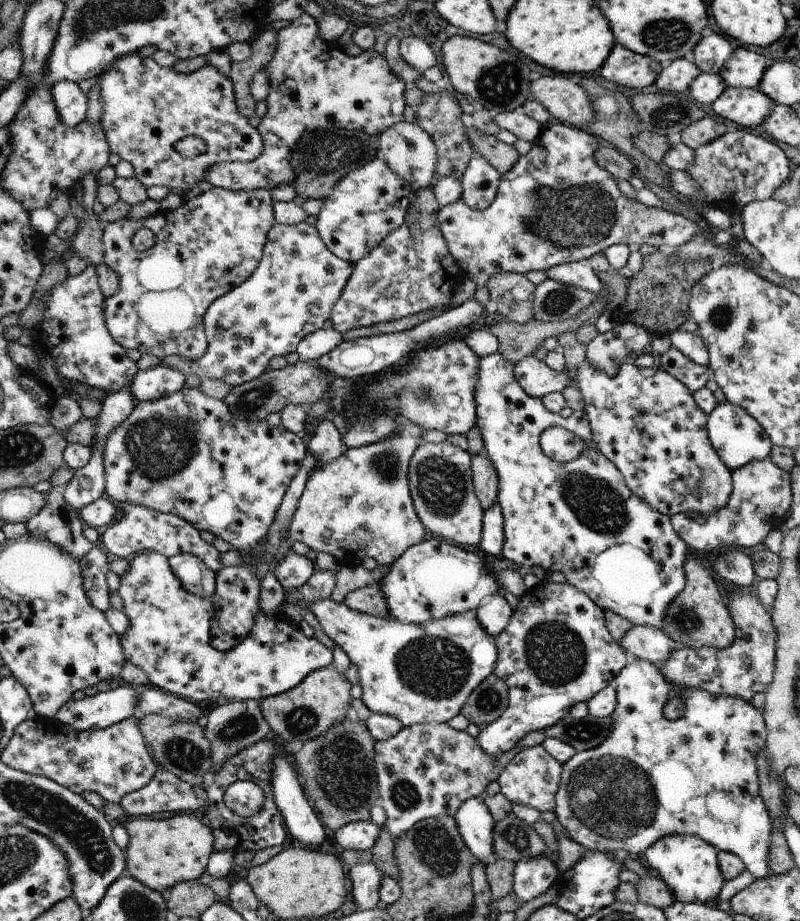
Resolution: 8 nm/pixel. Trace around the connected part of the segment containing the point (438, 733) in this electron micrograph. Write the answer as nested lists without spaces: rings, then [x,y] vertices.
[[[424,723],[404,726],[396,736],[376,742],[375,775],[379,788],[380,806],[385,810],[386,822],[396,840],[409,828],[430,817],[453,816],[465,800],[484,794],[486,786],[502,774],[505,766],[524,750],[523,746],[493,757],[465,730],[457,730],[448,723]]]

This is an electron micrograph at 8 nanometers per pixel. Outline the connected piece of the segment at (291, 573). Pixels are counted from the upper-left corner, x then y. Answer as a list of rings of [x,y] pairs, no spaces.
[[[292,548],[274,567],[273,573],[286,591],[304,586],[315,574],[314,564],[306,555],[297,554]]]

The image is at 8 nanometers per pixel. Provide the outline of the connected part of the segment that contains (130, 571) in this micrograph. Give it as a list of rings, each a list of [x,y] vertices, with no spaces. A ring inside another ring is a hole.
[[[144,551],[129,559],[128,569],[119,576],[118,591],[123,600],[122,612],[129,620],[129,627],[120,635],[127,662],[146,673],[149,686],[174,693],[196,705],[216,698],[261,701],[297,687],[311,672],[326,668],[332,662],[332,651],[316,642],[314,637],[307,637],[297,622],[290,620],[282,609],[272,616],[266,616],[259,610],[255,625],[240,644],[229,651],[214,650],[211,644],[214,614],[211,598],[203,599],[187,590],[169,565],[169,557],[156,551]]]

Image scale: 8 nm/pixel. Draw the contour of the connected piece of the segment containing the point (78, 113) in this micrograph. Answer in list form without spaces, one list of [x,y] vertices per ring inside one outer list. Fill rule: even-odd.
[[[69,80],[55,82],[51,93],[59,115],[67,125],[75,127],[85,121],[88,98],[77,82]]]

